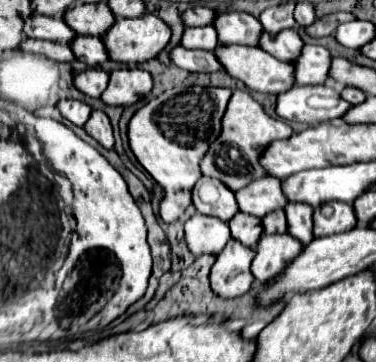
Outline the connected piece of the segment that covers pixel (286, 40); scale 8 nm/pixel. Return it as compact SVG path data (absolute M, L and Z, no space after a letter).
M289 28L275 36L263 32L259 46L283 62L295 62L295 56L299 56L299 52L303 50L303 40L293 28Z

